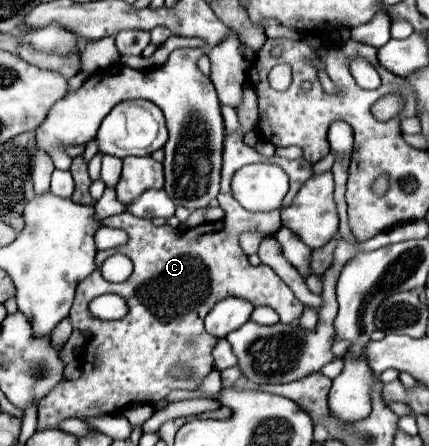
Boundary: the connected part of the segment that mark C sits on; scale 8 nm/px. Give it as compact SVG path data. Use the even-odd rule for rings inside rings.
M252 88L243 90L243 100L238 112L240 118L240 134L238 136L226 136L224 142L224 166L222 166L222 184L220 184L220 194L218 194L218 202L220 208L224 210L224 218L216 220L216 222L206 222L200 224L196 228L184 230L182 234L174 232L174 228L170 224L164 226L152 226L150 220L142 220L142 218L134 218L128 212L110 216L102 220L102 226L106 228L118 228L124 230L128 234L128 242L124 246L118 248L110 248L104 252L96 254L96 266L100 266L108 256L120 252L124 256L128 256L134 262L134 272L130 274L130 278L126 282L120 284L112 284L108 280L102 278L100 270L94 270L88 278L84 278L78 286L76 286L76 296L74 296L74 304L70 310L70 320L72 326L78 330L88 330L90 332L90 340L86 342L78 362L80 362L80 370L82 376L80 380L64 380L60 382L60 386L56 386L50 396L46 396L44 400L40 400L38 404L38 430L48 430L48 428L58 428L58 424L66 418L96 418L96 416L112 416L118 414L124 406L128 406L130 402L142 402L142 404L156 404L160 402L170 390L182 388L182 390L196 390L200 388L202 380L208 376L208 372L214 370L214 362L212 362L212 350L218 344L218 338L210 336L204 330L204 318L206 314L212 310L212 306L228 296L234 298L244 298L254 306L270 306L278 312L280 322L294 322L294 318L298 318L304 310L304 306L296 300L296 296L292 294L292 290L274 274L272 268L254 268L248 262L248 256L242 252L238 238L244 232L260 232L266 236L272 236L280 230L280 212L248 212L244 208L240 208L240 204L236 204L236 200L230 194L230 180L232 174L242 168L244 164L250 162L262 162L266 160L262 154L258 154L254 148L246 146L242 142L242 136L248 132L248 128L254 128L258 122L258 103L257 95ZM102 294L118 294L124 296L126 304L128 304L128 314L120 320L100 320L96 316L90 314L88 304ZM172 364L186 364L194 370L192 380L172 380L168 370Z

